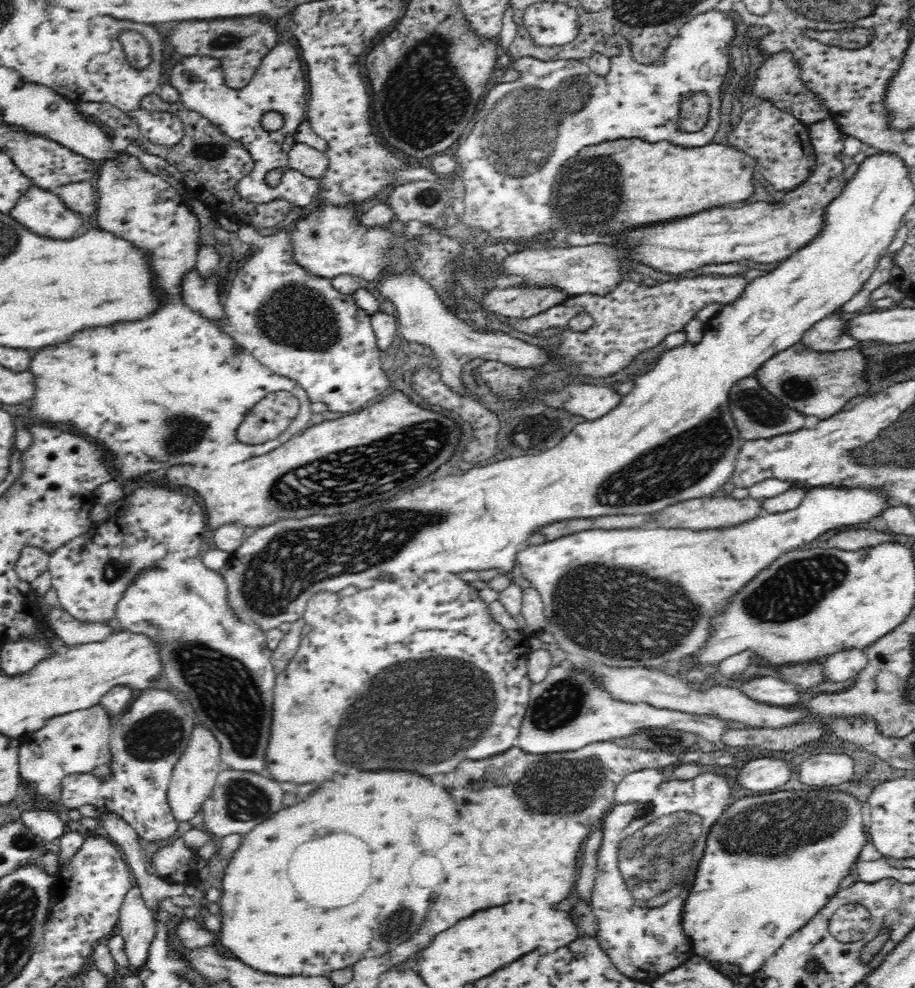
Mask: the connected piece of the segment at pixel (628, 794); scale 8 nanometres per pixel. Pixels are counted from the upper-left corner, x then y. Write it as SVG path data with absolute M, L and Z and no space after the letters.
M647 768L627 774L618 784L614 804L623 805L632 801L648 799L653 790L664 782L663 768Z

